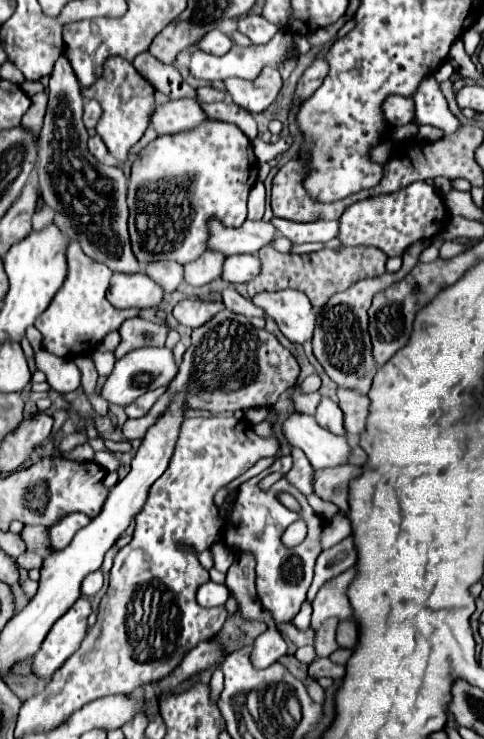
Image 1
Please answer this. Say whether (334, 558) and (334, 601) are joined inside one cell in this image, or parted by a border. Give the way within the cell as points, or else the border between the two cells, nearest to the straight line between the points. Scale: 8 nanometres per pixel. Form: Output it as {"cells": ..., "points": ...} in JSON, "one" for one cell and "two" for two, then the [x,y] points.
{"cells":"two","points":[[312,602],[324,584],[327,584],[332,578],[339,576],[342,572],[354,567]]}

